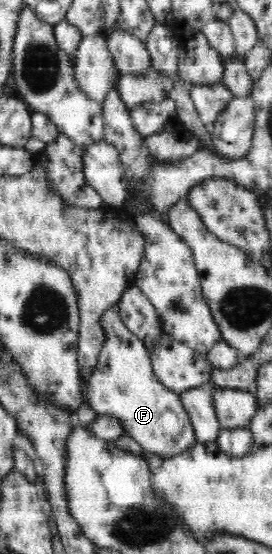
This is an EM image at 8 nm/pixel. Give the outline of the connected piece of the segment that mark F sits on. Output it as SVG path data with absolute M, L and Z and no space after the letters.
M116 306L103 313L101 326L106 334L106 341L99 353L98 363L92 369L92 375L88 380L87 405L90 405L97 414L116 418L124 426L125 433L140 444L143 455L152 453L168 458L190 449L197 439L189 415L182 405L180 394L160 384L160 381L153 375L152 358L144 342L122 322Z

